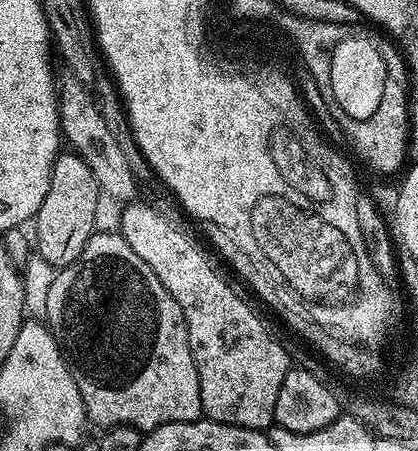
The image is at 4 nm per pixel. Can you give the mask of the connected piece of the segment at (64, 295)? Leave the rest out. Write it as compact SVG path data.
M96 230L76 263L56 270L45 322L67 360L73 381L77 381L88 420L94 426L96 423L102 429L136 427L140 433L146 433L170 423L191 423L203 415L203 406L181 305L157 281L157 273L129 249L122 235L111 231Z

